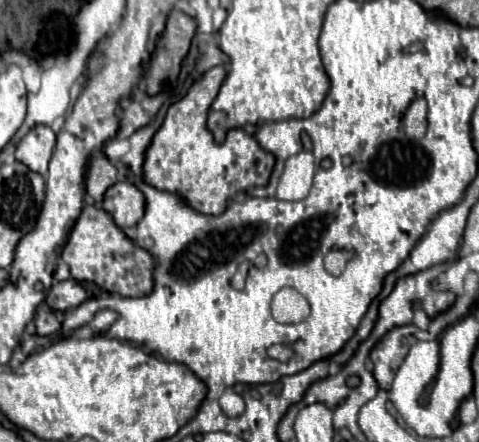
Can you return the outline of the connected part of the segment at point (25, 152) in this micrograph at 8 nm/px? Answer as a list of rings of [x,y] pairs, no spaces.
[[[36,126],[18,142],[16,160],[26,164],[32,172],[46,176],[50,152],[54,150],[54,146],[56,146],[56,134],[52,132],[52,128]]]

